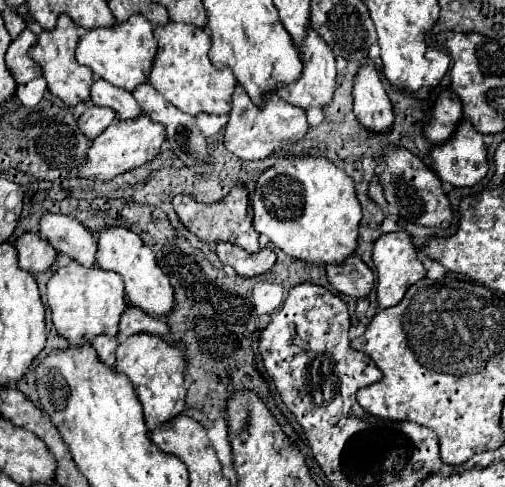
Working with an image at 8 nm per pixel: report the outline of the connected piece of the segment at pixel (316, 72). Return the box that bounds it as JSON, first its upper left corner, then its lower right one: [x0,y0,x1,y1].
[278,30,336,108]

